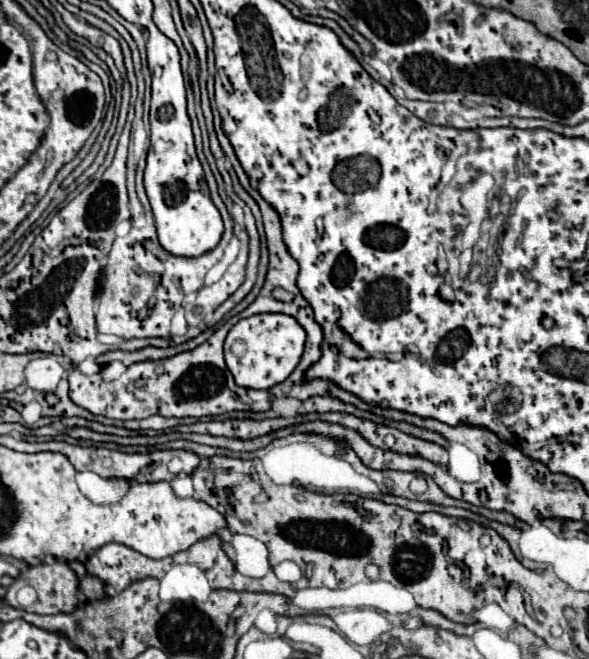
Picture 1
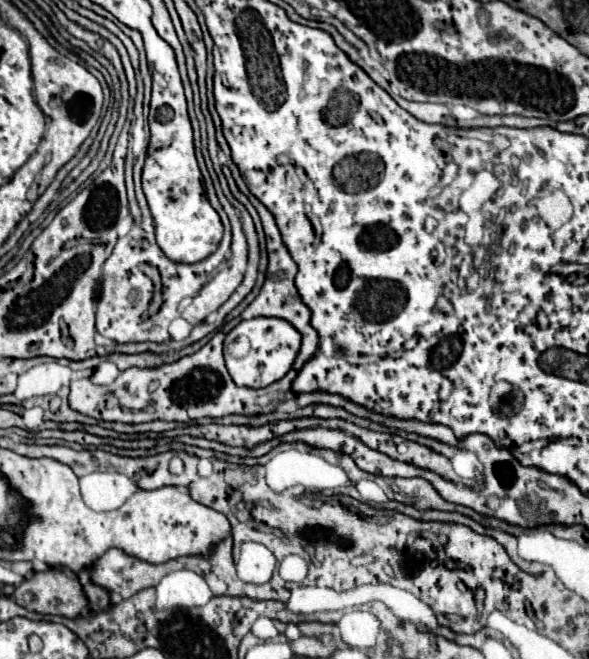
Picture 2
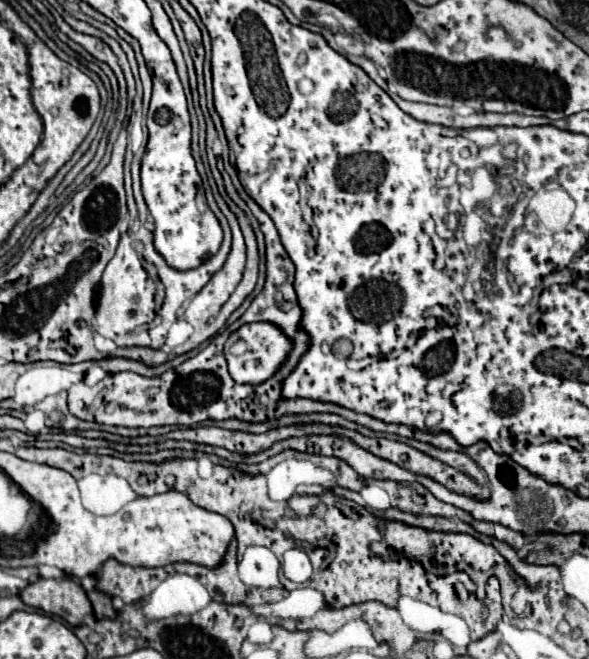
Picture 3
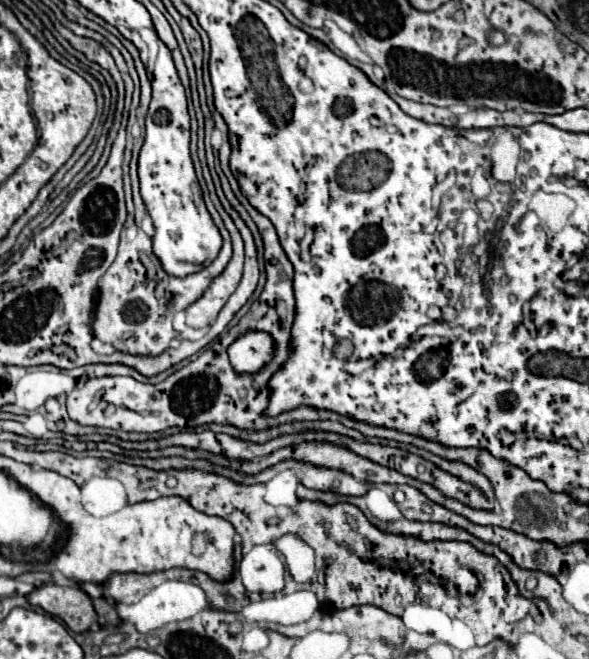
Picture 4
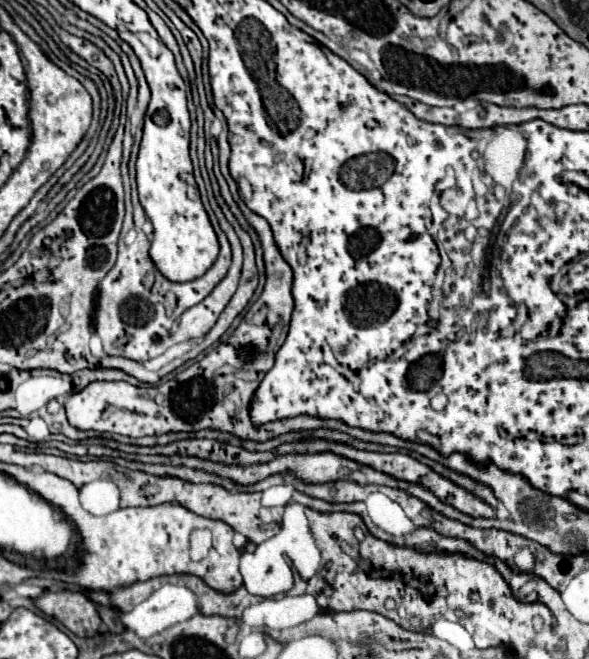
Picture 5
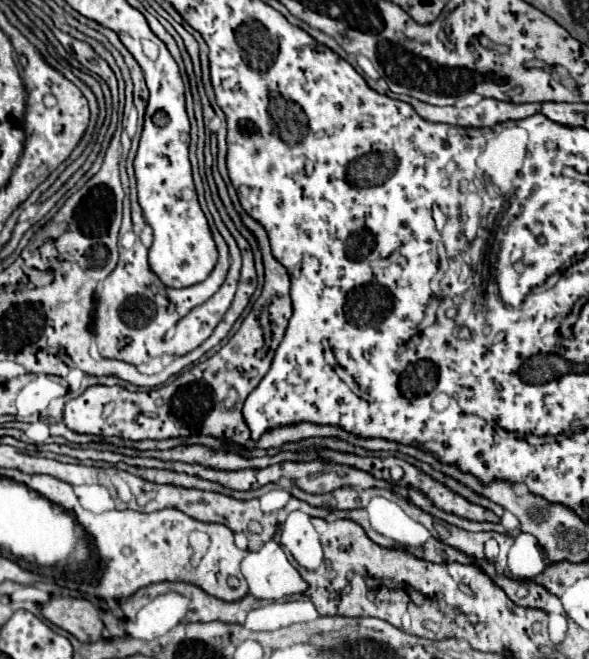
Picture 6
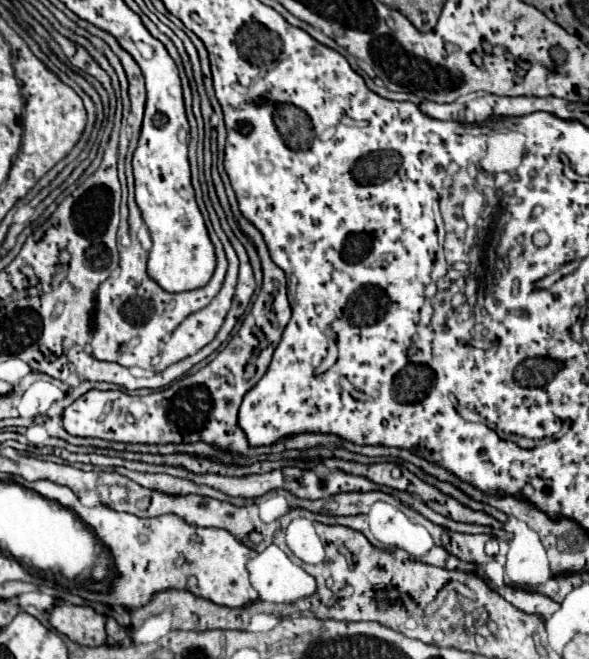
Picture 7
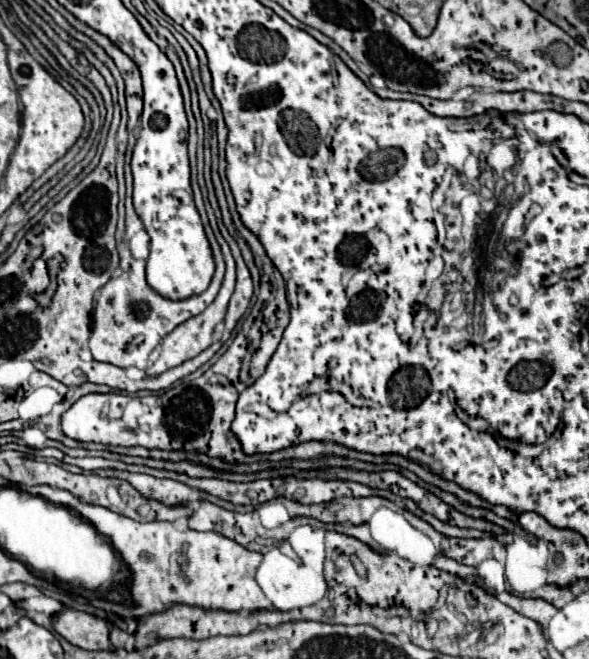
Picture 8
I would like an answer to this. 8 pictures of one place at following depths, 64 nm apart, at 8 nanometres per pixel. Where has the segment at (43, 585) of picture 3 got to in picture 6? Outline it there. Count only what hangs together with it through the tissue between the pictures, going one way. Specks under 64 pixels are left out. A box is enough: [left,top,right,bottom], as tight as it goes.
[40,596,104,642]

